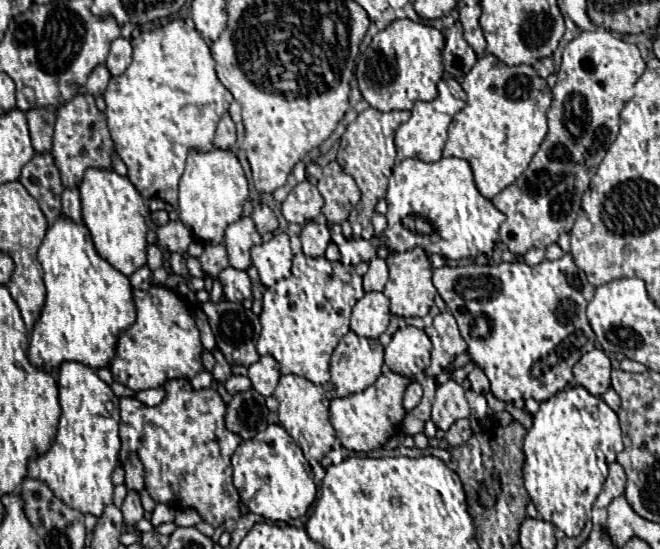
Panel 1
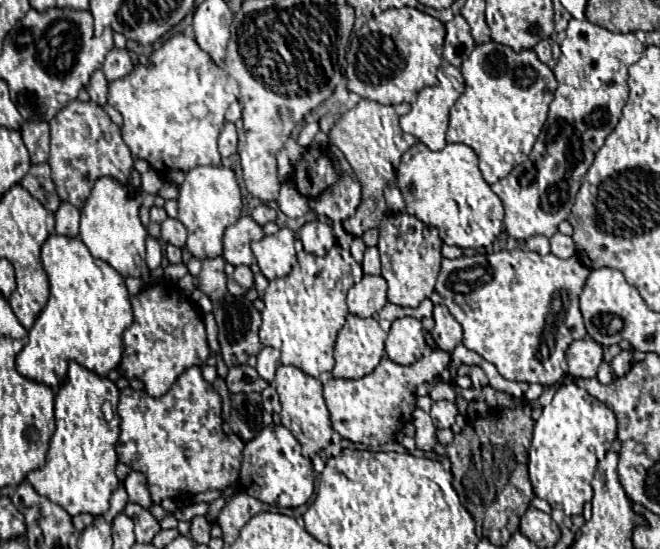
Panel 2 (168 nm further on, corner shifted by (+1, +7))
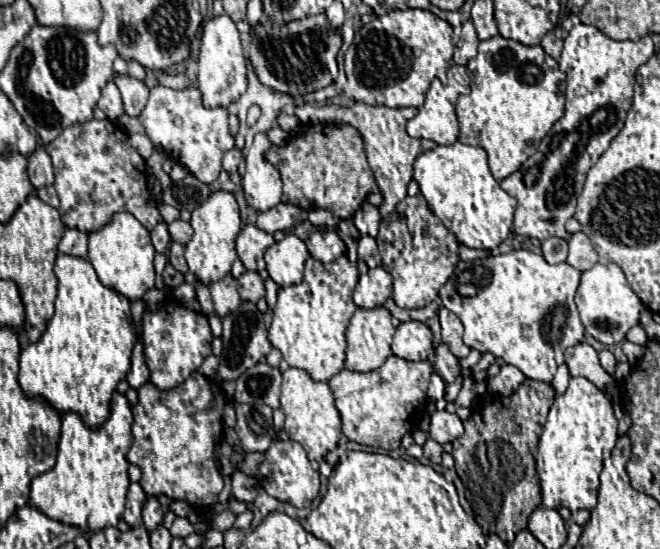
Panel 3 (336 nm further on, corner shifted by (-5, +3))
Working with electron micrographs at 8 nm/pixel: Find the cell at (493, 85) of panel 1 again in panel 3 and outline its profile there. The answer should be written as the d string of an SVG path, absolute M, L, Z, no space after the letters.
M500 35L482 41L478 47L478 55L466 67L470 77L470 95L460 95L456 103L456 113L460 123L458 141L482 147L488 153L490 171L494 179L502 181L514 171L518 171L518 167L536 153L544 135L564 115L566 75L558 69L558 63L544 53L540 45L528 47L518 41L504 39Z

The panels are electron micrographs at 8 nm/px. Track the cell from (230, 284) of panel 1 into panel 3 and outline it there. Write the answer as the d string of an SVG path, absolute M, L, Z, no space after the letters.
M246 271L240 275L238 279L238 293L244 301L252 301L256 303L260 297L264 297L264 281L258 273L254 271Z

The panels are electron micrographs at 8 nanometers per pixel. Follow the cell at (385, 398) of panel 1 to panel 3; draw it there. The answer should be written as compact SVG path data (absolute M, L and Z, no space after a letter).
M396 355L388 357L386 363L368 373L354 373L342 369L328 385L336 397L336 409L342 417L342 433L356 443L368 447L382 447L386 451L398 449L404 433L416 429L418 419L426 409L426 389L434 365L430 361L404 361Z

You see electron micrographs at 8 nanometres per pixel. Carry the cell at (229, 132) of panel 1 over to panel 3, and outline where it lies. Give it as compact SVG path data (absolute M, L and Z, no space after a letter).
M230 149L230 151L226 151L226 155L224 155L224 163L222 163L222 167L228 171L228 173L232 173L232 171L236 171L238 167L240 167L240 159L242 159L242 151L240 149Z

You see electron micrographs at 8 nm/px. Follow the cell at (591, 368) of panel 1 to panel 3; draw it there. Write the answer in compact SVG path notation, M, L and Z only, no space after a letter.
M578 343L570 349L566 349L564 357L566 357L566 365L568 365L572 377L586 377L596 387L606 387L606 385L614 383L614 379L602 369L602 365L598 361L598 353L592 345Z

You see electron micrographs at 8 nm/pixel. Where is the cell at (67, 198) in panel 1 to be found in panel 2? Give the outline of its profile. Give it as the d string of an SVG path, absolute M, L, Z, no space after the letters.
M62 203L56 211L56 233L66 237L78 237L80 225L80 211L74 205Z

